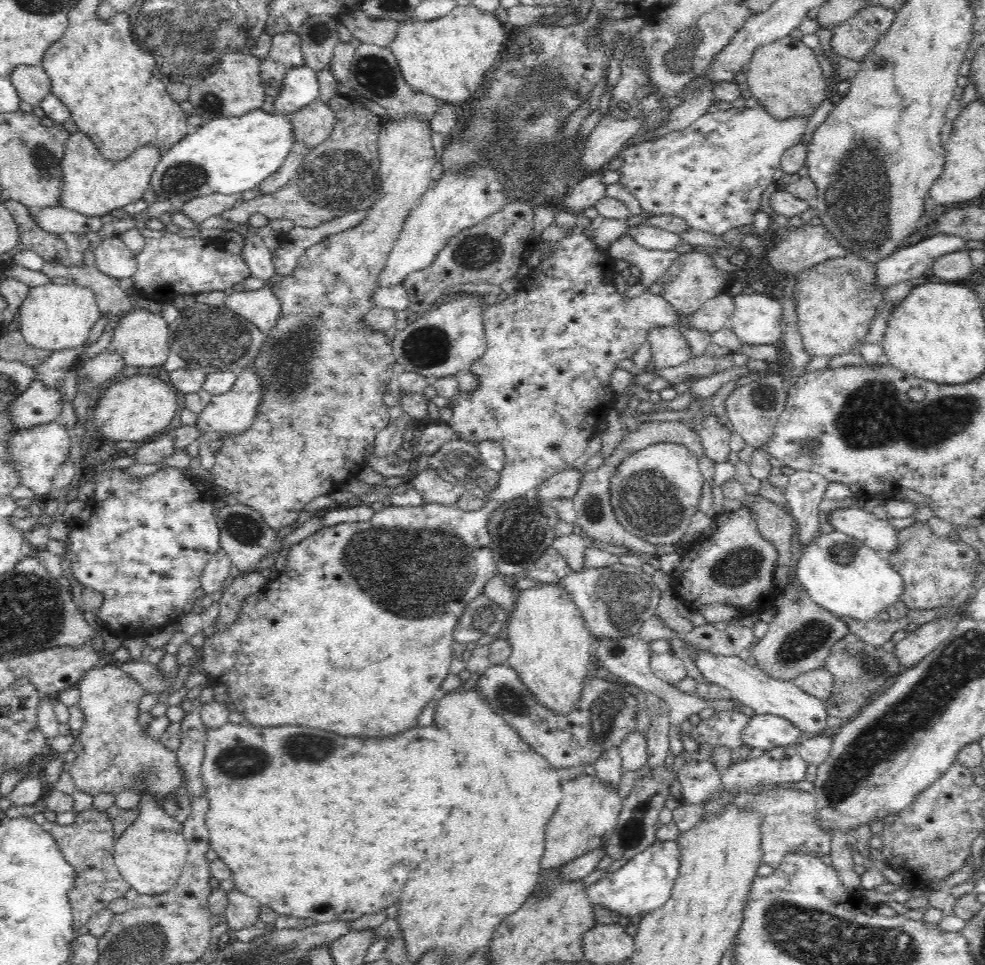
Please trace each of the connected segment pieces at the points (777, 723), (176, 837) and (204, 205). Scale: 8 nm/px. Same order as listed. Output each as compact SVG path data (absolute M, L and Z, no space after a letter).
M757 714L744 734L744 742L764 751L778 746L796 746L804 738L796 724L776 714Z
M142 790L139 794L140 815L132 826L117 838L115 844L115 865L124 880L139 894L163 893L171 889L182 874L187 861L187 842L184 838L183 824L176 822L160 809L158 800L148 791Z
M212 194L190 200L190 202L175 207L175 211L184 214L194 224L200 225L205 220L226 213L236 206L235 195Z

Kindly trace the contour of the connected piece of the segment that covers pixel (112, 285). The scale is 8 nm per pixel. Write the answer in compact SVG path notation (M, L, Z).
M46 262L41 271L52 278L68 276L74 278L74 283L90 287L96 293L100 312L107 311L112 316L134 312L130 294L120 287L119 279L105 274L95 266L66 267L58 263Z

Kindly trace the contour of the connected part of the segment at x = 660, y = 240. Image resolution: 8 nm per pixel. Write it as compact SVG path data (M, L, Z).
M650 224L628 226L626 235L630 236L636 244L649 250L671 250L675 246L682 244L682 239L674 232L668 232L664 228L650 226Z

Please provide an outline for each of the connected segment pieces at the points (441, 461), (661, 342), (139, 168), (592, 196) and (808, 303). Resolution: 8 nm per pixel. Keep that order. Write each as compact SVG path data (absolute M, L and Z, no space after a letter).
M451 440L432 454L430 467L448 482L464 486L474 483L484 472L476 442Z
M673 327L658 328L648 336L652 347L651 364L653 368L636 377L635 383L647 387L654 379L660 377L663 368L682 366L692 360L692 350L688 340Z
M82 131L71 133L68 137L64 160L60 162L62 181L64 181L63 207L76 210L87 216L102 217L112 210L125 207L143 198L144 190L149 188L151 174L164 153L154 141L133 150L126 158L110 160L92 137Z
M596 170L582 176L573 185L570 193L566 194L566 209L578 214L585 208L595 206L607 193L607 185L604 183L603 170Z
M856 255L826 260L798 275L797 329L810 358L836 358L865 343L888 292L876 279L877 263Z

